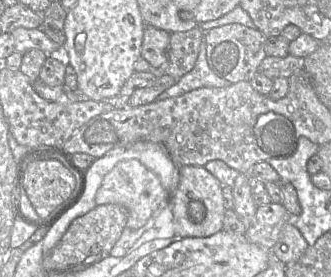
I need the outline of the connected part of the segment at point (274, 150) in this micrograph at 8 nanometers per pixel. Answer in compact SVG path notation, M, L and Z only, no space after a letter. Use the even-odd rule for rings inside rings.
M268 112L258 117L255 135L261 150L268 156L287 158L297 145L293 124L284 116Z

